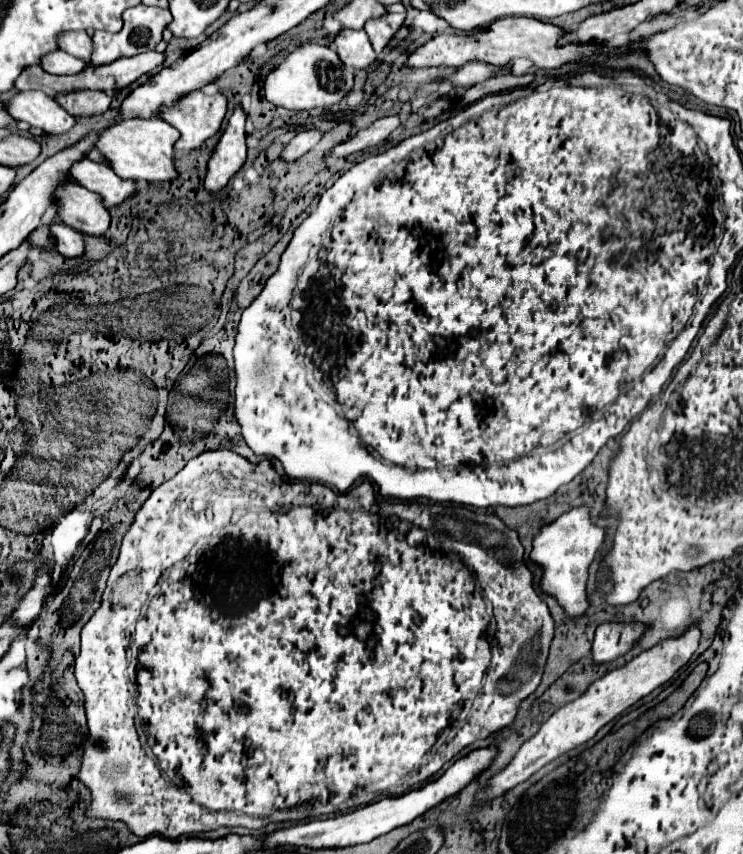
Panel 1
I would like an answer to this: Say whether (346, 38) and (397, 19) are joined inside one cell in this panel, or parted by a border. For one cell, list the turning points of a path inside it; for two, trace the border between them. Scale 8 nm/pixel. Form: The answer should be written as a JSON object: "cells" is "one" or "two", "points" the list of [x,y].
{"cells":"two","points":[[363,29],[367,33],[367,36],[371,41],[371,46],[374,48],[374,51],[378,55]]}

